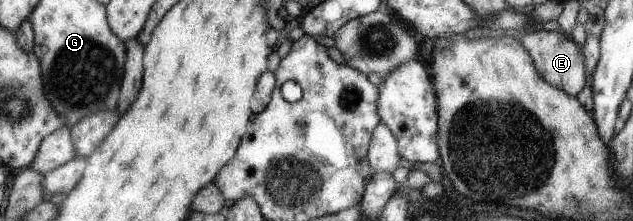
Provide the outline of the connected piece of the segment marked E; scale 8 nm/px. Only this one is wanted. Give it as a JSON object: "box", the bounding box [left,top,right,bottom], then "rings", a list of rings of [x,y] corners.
{"box":[519,27,585,96],"rings":[[[541,27],[524,33],[519,37],[522,45],[534,59],[535,66],[541,71],[541,75],[553,86],[558,86],[571,96],[577,95],[585,87],[585,65],[583,65],[583,53],[579,47],[565,39],[557,32],[545,31]]]}

